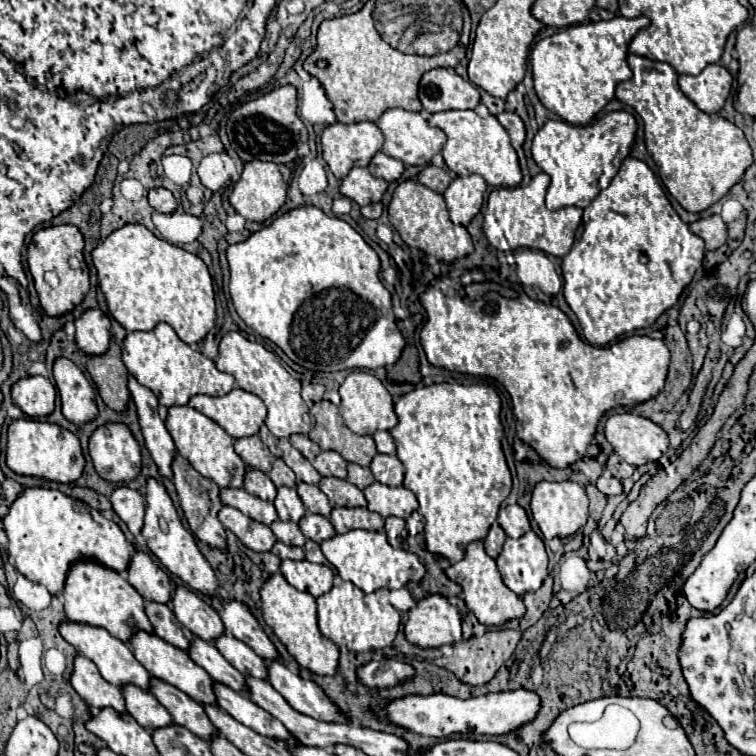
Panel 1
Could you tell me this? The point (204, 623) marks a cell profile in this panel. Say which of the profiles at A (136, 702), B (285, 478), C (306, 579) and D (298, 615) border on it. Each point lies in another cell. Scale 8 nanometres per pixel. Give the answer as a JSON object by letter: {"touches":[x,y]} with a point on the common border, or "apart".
{"A":"apart","B":"apart","C":"apart","D":"apart"}

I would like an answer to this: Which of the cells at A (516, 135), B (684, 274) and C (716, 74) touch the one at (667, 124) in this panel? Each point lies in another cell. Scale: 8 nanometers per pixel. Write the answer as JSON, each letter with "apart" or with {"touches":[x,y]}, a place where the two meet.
{"A":"apart","B":{"touches":[661,184]},"C":{"touches":[692,101]}}

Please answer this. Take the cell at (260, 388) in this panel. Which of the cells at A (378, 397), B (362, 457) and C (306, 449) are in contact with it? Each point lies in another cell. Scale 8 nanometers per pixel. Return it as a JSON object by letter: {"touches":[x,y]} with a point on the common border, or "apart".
{"A":"apart","B":{"touches":[312,418]},"C":{"touches":[298,433]}}

